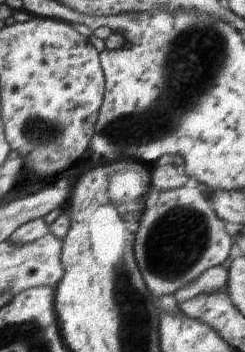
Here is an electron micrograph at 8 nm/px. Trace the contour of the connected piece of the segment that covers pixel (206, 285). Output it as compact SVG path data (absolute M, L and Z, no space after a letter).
M224 266L212 267L208 271L204 271L200 277L196 277L196 281L188 283L186 287L178 289L174 293L176 303L184 303L184 301L190 301L196 295L202 295L202 293L220 293L220 291L226 291L228 287L228 273L227 268Z

